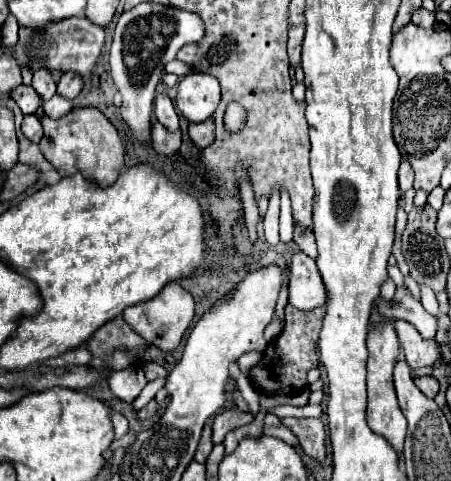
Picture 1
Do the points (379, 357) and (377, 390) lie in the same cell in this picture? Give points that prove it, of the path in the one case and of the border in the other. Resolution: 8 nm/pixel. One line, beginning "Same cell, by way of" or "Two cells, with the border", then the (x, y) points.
Same cell, by way of (377, 374)

